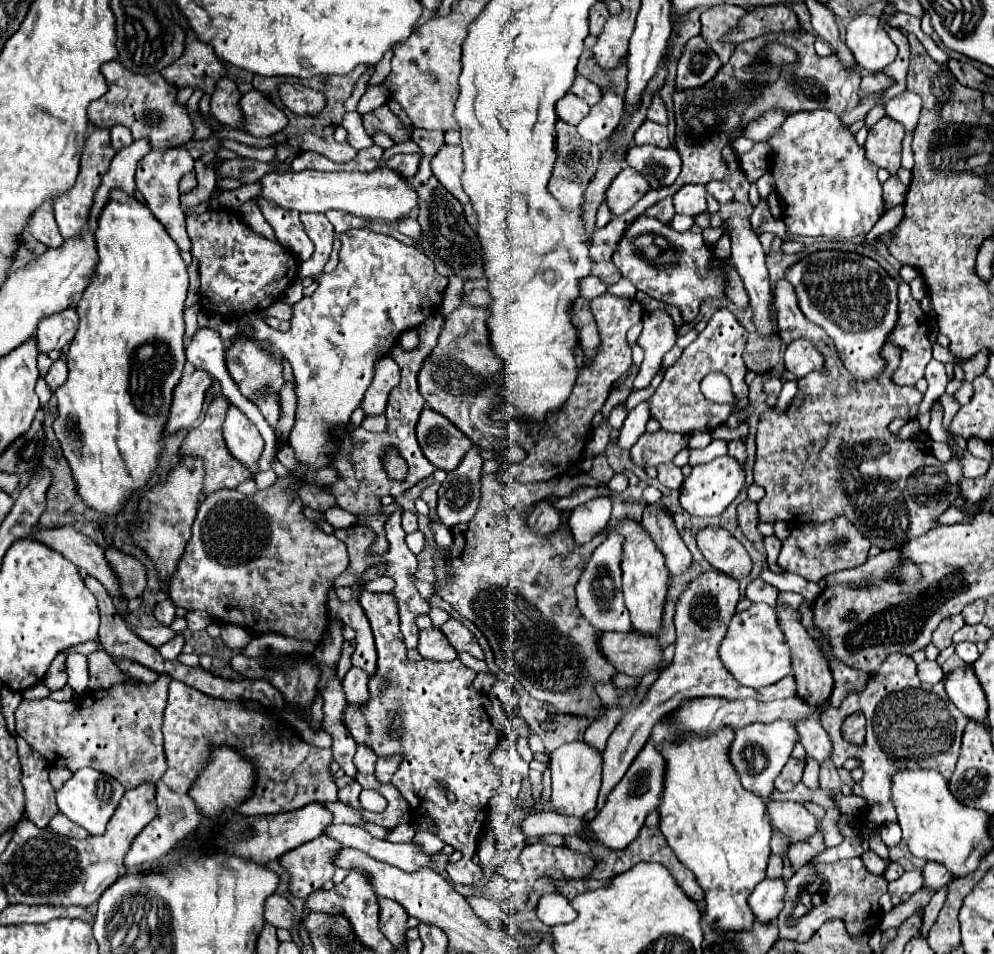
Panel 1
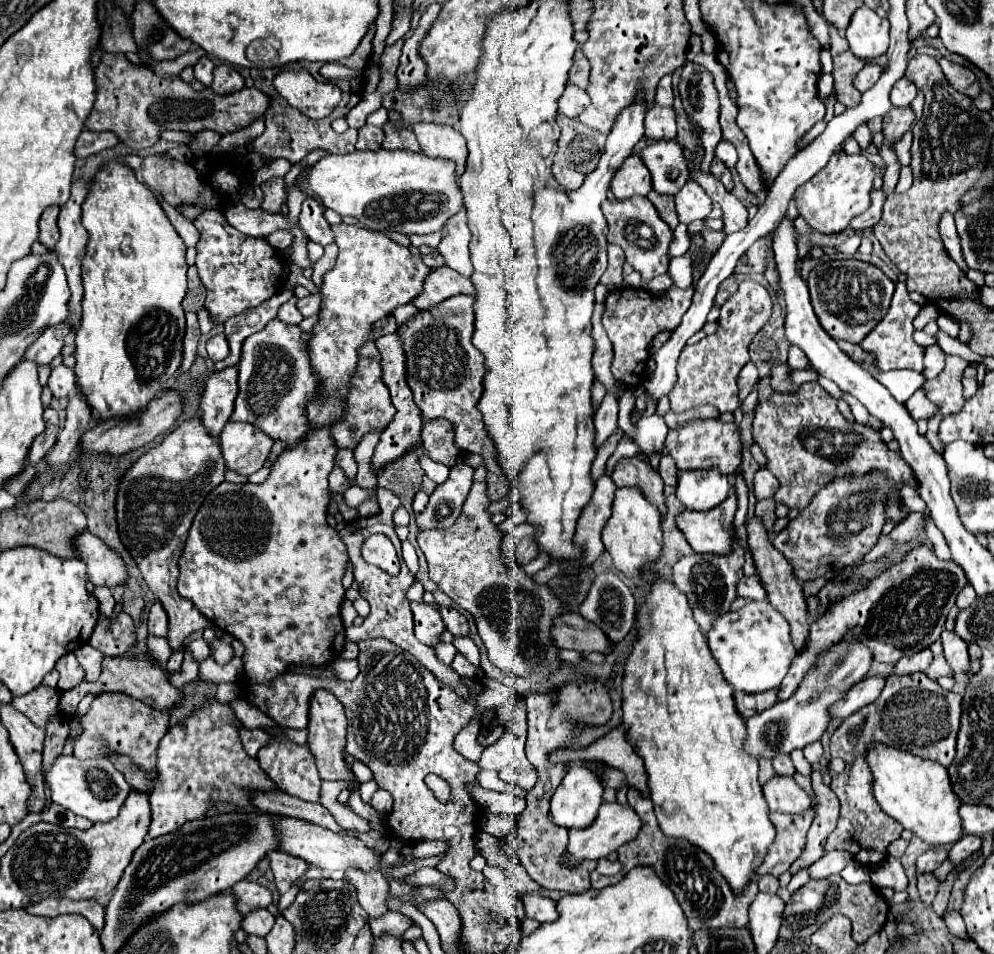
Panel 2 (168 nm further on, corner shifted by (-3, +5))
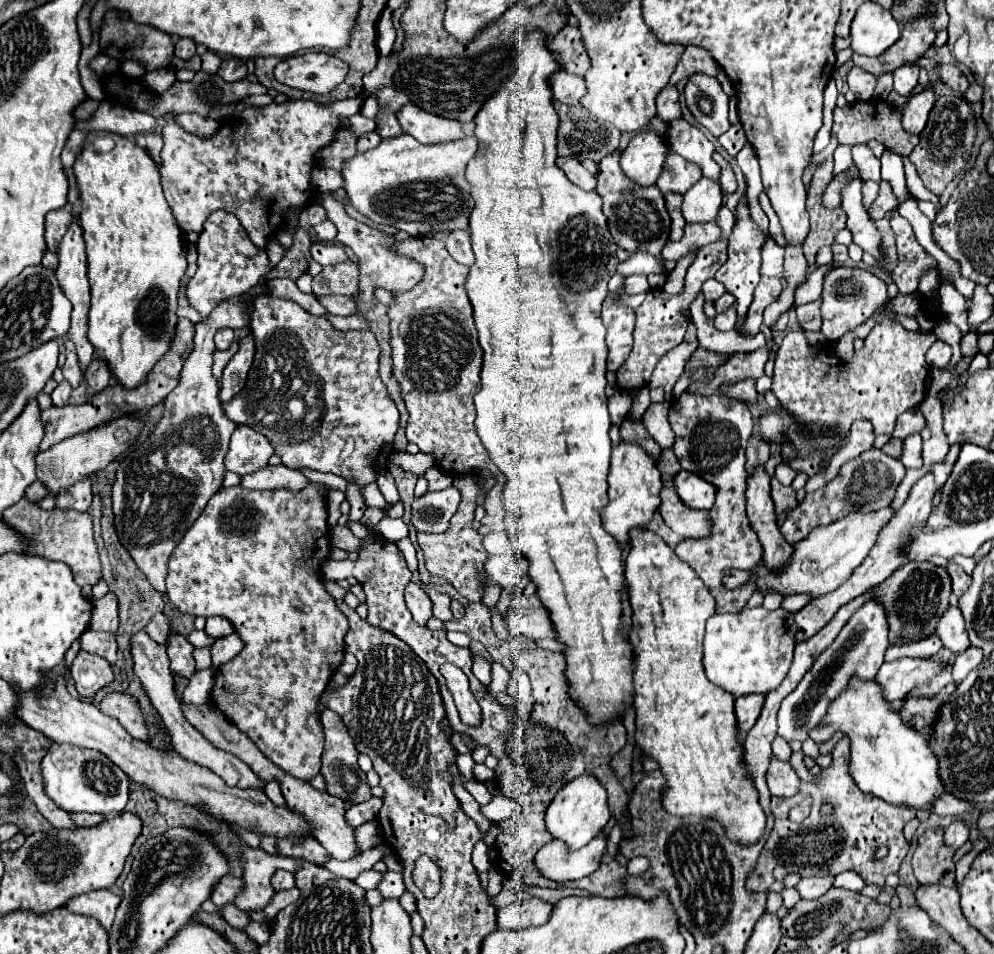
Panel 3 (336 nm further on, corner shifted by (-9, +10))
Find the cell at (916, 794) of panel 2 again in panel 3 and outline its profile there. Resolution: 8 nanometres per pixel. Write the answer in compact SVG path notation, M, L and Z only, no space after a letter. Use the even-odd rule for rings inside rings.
M852 677L848 687L830 705L830 709L826 711L826 717L822 717L820 725L810 729L810 737L816 743L824 743L838 729L843 729L843 733L850 739L850 774L864 793L880 797L888 803L906 803L914 809L930 809L934 799L946 791L938 777L938 761L936 761L934 753L930 751L926 739L922 737L922 733L916 733L916 729L912 725L906 725L906 721L902 721L900 711L890 707L890 703L886 701L886 697L882 693L882 687L874 679L862 681L858 677Z

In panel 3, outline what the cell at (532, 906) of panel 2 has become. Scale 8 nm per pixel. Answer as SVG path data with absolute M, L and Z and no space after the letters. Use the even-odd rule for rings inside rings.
M530 899L530 901L518 901L512 905L506 905L498 909L498 929L506 931L522 931L530 927L540 927L550 919L552 905L542 899Z

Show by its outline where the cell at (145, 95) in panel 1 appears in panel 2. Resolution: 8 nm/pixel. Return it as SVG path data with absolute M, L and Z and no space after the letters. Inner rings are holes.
M102 54L100 64L96 66L96 104L86 120L86 128L88 130L110 130L114 134L120 136L122 142L126 142L132 150L144 150L154 146L160 140L160 134L166 130L186 130L186 132L202 132L202 130L214 130L218 134L228 134L228 132L236 132L242 128L248 128L256 118L264 118L266 110L268 110L268 96L264 92L260 92L258 88L242 88L240 92L228 94L228 96L220 96L214 94L210 88L196 92L190 84L186 84L180 76L170 76L170 78L160 78L158 74L154 74L152 68L148 66L140 66L140 64L132 64L130 60L126 60L124 54Z

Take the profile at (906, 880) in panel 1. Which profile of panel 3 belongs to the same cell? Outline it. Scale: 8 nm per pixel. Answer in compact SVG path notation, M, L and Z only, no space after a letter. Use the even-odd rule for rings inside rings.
M954 821L946 827L946 833L944 833L944 841L948 847L962 847L966 841L970 839L970 827L964 823L964 821Z

